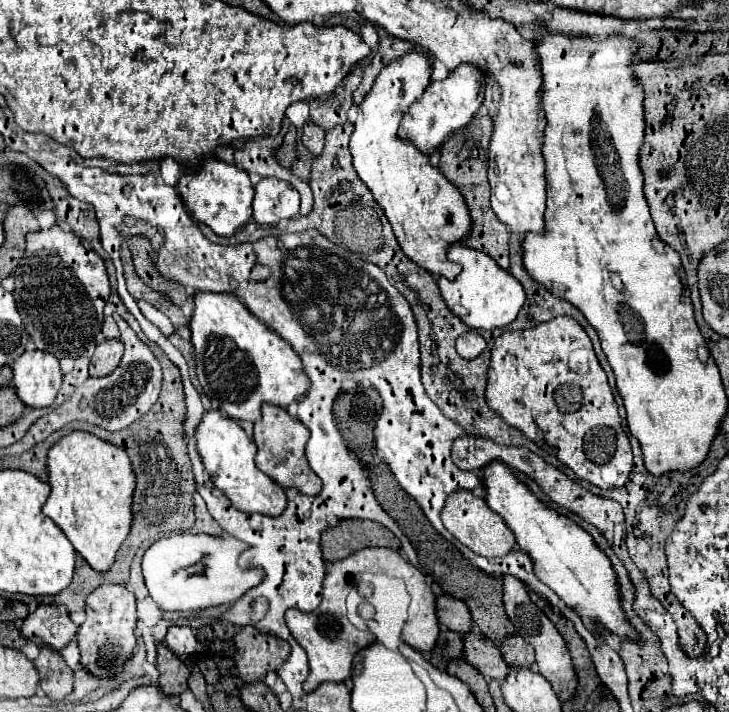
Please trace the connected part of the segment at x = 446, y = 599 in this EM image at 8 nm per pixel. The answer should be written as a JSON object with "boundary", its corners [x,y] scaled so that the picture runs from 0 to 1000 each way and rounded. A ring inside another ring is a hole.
{"boundary":[[[601,837],[601,871],[609,882],[623,885],[628,890],[642,890],[647,882],[647,868],[642,860],[642,851],[634,843],[626,843],[620,837]]]}

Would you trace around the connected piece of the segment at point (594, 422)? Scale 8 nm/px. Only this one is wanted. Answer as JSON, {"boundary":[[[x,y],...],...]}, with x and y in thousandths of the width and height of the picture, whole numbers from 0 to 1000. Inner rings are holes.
{"boundary":[[[763,444],[735,461],[683,472],[675,489],[667,562],[691,593],[708,598],[737,624],[752,624],[760,640],[787,660],[793,671],[820,685],[848,685],[859,677],[867,660],[867,629],[853,604],[848,567],[834,542],[831,522],[815,497],[807,469],[787,447]]]}

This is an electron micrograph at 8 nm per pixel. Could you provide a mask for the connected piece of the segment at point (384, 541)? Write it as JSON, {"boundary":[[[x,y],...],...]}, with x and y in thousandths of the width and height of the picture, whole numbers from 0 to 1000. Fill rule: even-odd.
{"boundary":[[[469,730],[464,739],[450,742],[442,750],[442,784],[447,789],[472,787],[508,767],[549,770],[549,761],[532,742],[508,730]]]}

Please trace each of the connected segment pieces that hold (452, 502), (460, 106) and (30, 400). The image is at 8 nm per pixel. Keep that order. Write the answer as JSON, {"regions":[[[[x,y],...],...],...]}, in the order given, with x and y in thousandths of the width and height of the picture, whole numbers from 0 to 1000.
{"regions":[[[[626,688],[626,691],[620,691],[612,699],[612,708],[609,708],[604,725],[606,725],[609,742],[617,742],[617,750],[623,750],[623,756],[628,756],[636,767],[642,767],[645,772],[650,772],[658,781],[669,781],[669,784],[691,781],[708,764],[705,750],[700,747],[700,742],[694,739],[689,725],[675,719],[669,713],[667,702],[664,699],[653,699],[645,688]]],[[[631,90],[623,96],[609,112],[593,115],[584,129],[560,149],[549,191],[565,197],[582,216],[593,216],[598,205],[604,205],[612,194],[620,191],[620,185],[634,183],[656,157],[656,152],[664,143],[664,101],[653,96],[650,90]]],[[[36,492],[19,508],[16,520],[22,553],[36,570],[66,573],[74,567],[85,539],[85,522],[73,497],[58,492]]]]}

